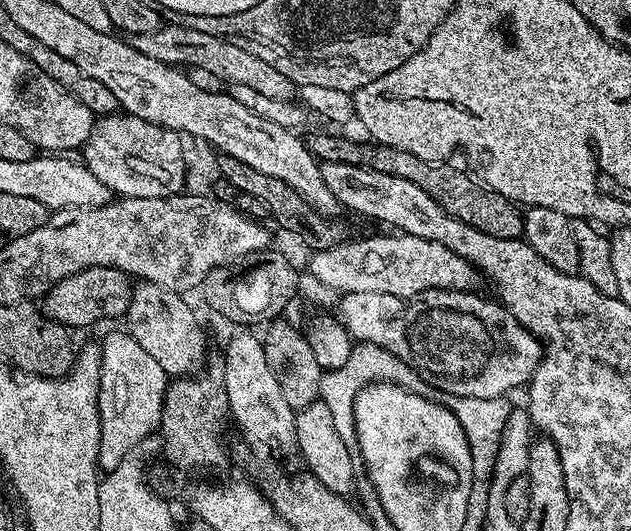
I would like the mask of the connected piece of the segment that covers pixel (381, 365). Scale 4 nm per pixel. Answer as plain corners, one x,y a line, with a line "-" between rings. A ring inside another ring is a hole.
358,342
354,344
343,367
329,371
324,370
320,377
319,399
330,410
331,417
334,418
335,429
338,430
343,445
346,445
347,451
351,454
351,463
358,475
364,472
364,463
358,445
358,435
355,433
354,401
363,388
372,386
374,383
393,383
398,387
405,387
425,399
436,400
439,395
437,387
420,371
415,370
409,363
403,362
401,358
395,357
389,350
374,343

